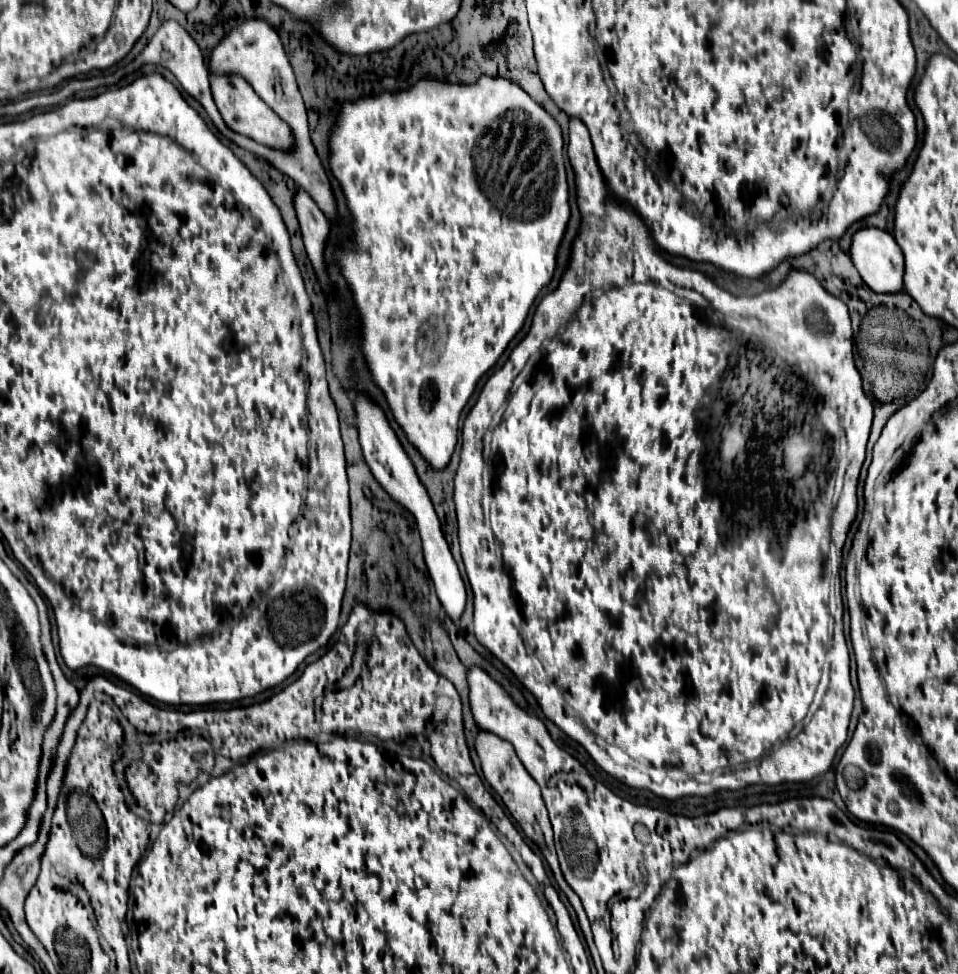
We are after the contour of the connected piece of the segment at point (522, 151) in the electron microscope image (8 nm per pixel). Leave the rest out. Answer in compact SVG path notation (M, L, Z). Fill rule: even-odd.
M483 76L473 86L469 86L469 84L447 84L447 82L435 82L435 80L419 80L413 88L409 88L409 92L397 92L393 96L389 96L389 92L383 92L381 96L361 98L357 102L345 104L345 108L341 108L341 116L339 116L339 120L333 128L333 134L331 134L331 160L329 160L329 164L331 164L335 178L341 182L341 186L347 194L347 206L353 214L353 228L355 228L353 244L345 244L335 254L335 260L339 262L341 272L347 278L347 282L353 290L357 308L361 312L361 324L363 324L361 344L363 344L363 352L365 352L365 358L369 362L373 380L385 392L387 402L393 410L393 416L397 418L397 422L405 430L409 442L415 444L415 448L431 462L433 468L441 470L447 466L447 462L453 454L453 448L455 448L458 439L460 414L473 394L478 380L497 362L497 358L503 354L507 344L521 330L521 326L527 318L527 312L529 312L531 304L535 302L537 294L553 278L557 246L559 246L561 234L565 230L565 224L569 220L569 202L567 202L569 186L567 186L567 174L565 174L565 166L563 166L561 128L513 80ZM501 118L503 118L503 132L499 132L499 134L507 134L507 138L509 138L509 142L507 142L509 146L503 150L503 154L505 156L509 154L507 156L507 168L511 170L509 172L511 174L511 190L509 192L495 190L493 202L491 202L483 190L483 184L477 182L473 150L475 150L481 136L499 138L495 132L495 124Z

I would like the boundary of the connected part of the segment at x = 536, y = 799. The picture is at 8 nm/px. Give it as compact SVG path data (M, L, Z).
M481 730L481 732L477 734L477 740L475 740L475 750L477 750L479 758L481 758L481 768L483 768L485 780L495 788L495 792L497 792L497 794L501 796L501 800L507 804L507 810L511 812L511 816L519 822L519 826L521 826L521 830L525 832L525 836L527 836L531 842L535 842L535 844L539 846L541 854L543 854L545 860L549 862L549 868L551 868L551 872L553 872L553 876L555 876L559 888L567 894L571 906L573 906L575 912L577 912L579 926L581 926L581 930L583 930L585 942L589 944L589 950L591 950L591 954L595 956L597 950L595 950L595 944L593 944L591 924L589 924L589 918L587 918L587 914L585 914L585 910L583 910L583 904L581 904L579 896L577 896L577 894L571 890L571 886L565 882L563 872L561 872L561 868L559 868L559 860L557 860L557 852L555 852L555 844L553 844L551 822L549 822L547 808L545 808L545 802L543 802L543 798L541 798L541 790L539 790L537 782L529 776L529 772L525 770L525 766L521 764L521 760L517 758L513 746L511 746L507 740L503 740L503 738L495 736L495 734L489 734L489 732Z

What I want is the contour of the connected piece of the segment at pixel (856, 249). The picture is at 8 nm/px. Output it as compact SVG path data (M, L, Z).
M863 228L853 236L851 244L851 258L855 268L859 270L861 278L867 282L867 286L873 292L883 292L883 294L893 294L903 290L903 274L905 274L905 264L903 264L903 252L895 238L881 230L881 228Z

